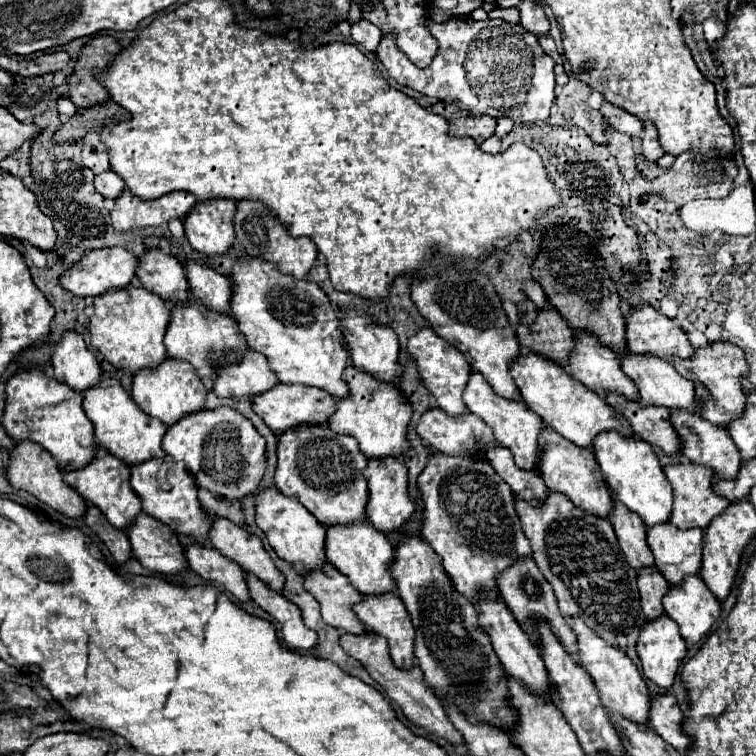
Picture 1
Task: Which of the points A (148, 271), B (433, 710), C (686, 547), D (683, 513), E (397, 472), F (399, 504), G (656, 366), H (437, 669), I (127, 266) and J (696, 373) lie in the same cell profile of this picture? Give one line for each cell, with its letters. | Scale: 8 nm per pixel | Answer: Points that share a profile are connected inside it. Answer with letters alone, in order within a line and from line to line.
A
B
C
D
E F
G
H
I
J

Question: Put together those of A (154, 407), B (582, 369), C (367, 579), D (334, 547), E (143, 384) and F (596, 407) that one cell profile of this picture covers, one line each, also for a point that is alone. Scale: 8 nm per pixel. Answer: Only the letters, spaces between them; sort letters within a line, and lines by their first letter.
A E
B
C D
F

